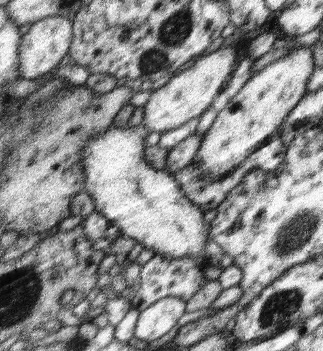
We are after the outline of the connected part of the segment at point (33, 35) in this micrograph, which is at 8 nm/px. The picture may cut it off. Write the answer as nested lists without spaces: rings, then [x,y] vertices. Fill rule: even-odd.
[[[47,16],[32,24],[21,45],[21,74],[37,79],[61,65],[70,54],[76,39],[75,20],[63,16]]]

